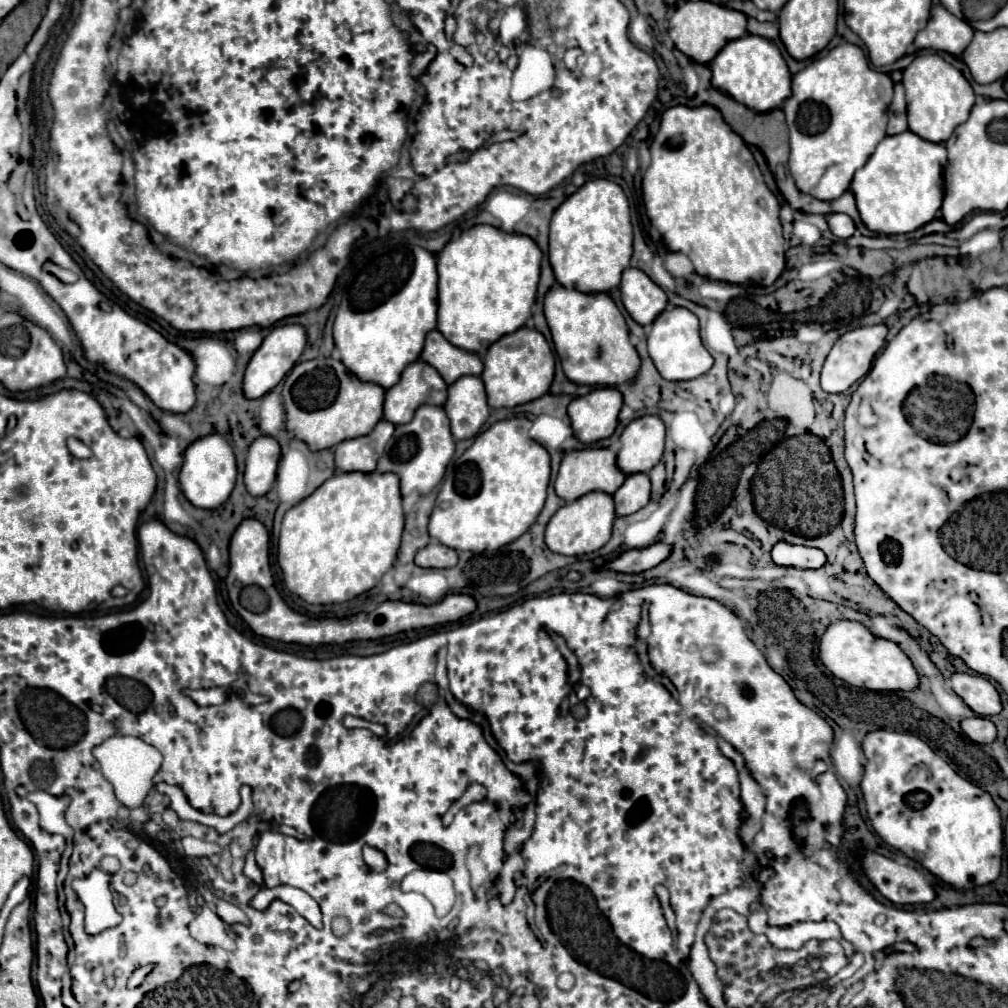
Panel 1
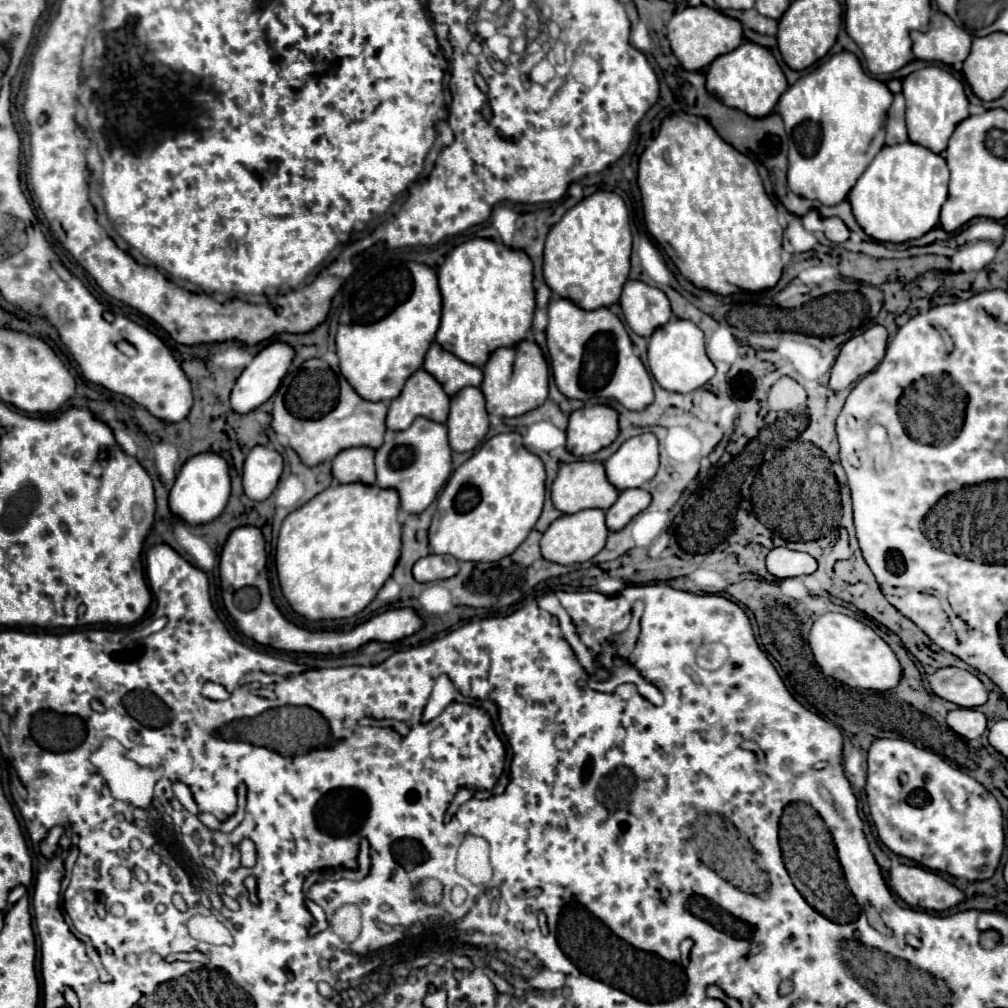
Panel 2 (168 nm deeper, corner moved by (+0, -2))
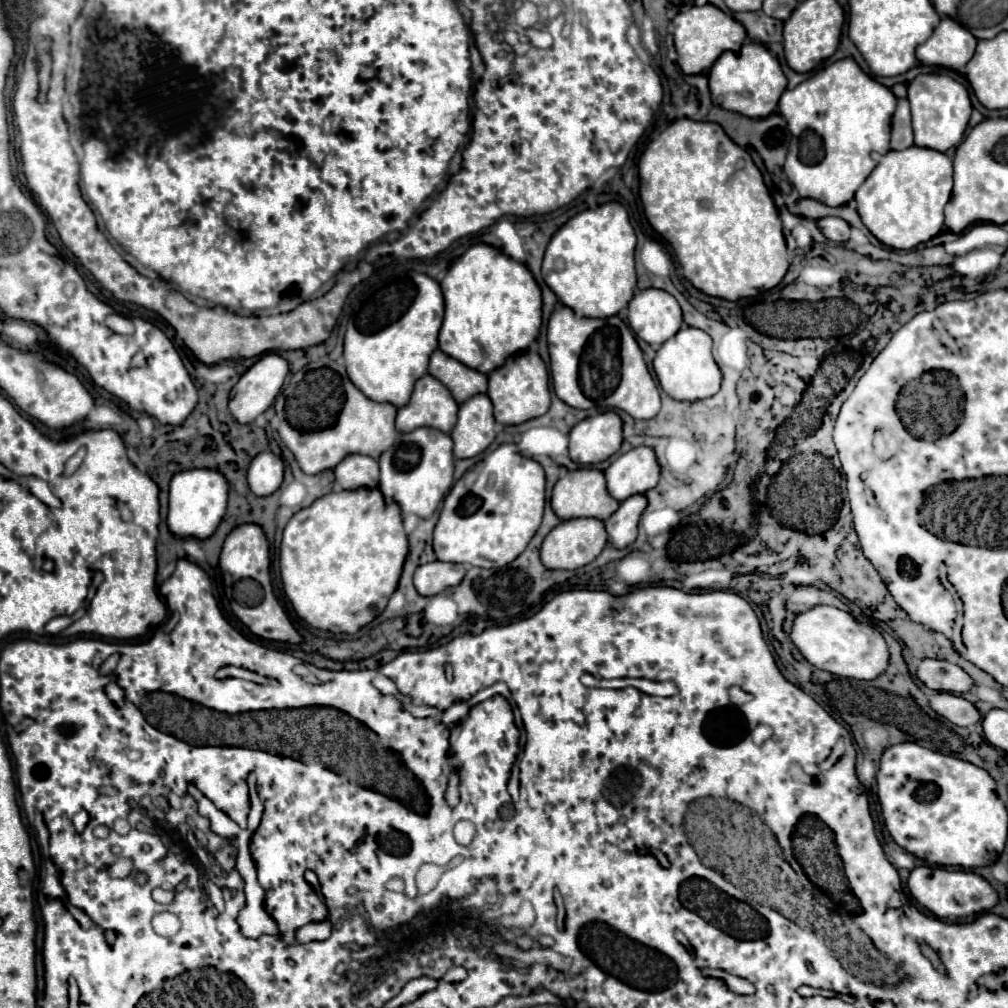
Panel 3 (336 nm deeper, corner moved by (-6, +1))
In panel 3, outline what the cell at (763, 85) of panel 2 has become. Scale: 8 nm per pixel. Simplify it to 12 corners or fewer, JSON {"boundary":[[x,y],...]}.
{"boundary":[[757,42],[721,54],[713,104],[749,118],[777,110],[787,78]]}

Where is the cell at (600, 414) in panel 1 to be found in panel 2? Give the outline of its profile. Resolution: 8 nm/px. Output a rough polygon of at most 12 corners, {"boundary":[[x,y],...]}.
{"boundary":[[585,405],[569,415],[567,451],[593,455],[617,439],[617,411]]}

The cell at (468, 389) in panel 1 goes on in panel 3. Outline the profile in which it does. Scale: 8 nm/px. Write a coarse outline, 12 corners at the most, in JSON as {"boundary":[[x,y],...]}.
{"boundary":[[487,394],[459,406],[449,436],[455,458],[473,458],[495,440]]}

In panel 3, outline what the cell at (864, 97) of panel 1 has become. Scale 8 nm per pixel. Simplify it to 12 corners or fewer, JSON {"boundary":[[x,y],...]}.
{"boundary":[[853,58],[779,98],[783,170],[843,206],[889,152],[897,98]]}

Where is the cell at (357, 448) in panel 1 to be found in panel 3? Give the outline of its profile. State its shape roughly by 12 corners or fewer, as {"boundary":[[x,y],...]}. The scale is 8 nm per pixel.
{"boundary":[[351,454],[335,466],[343,490],[377,488],[375,458]]}

